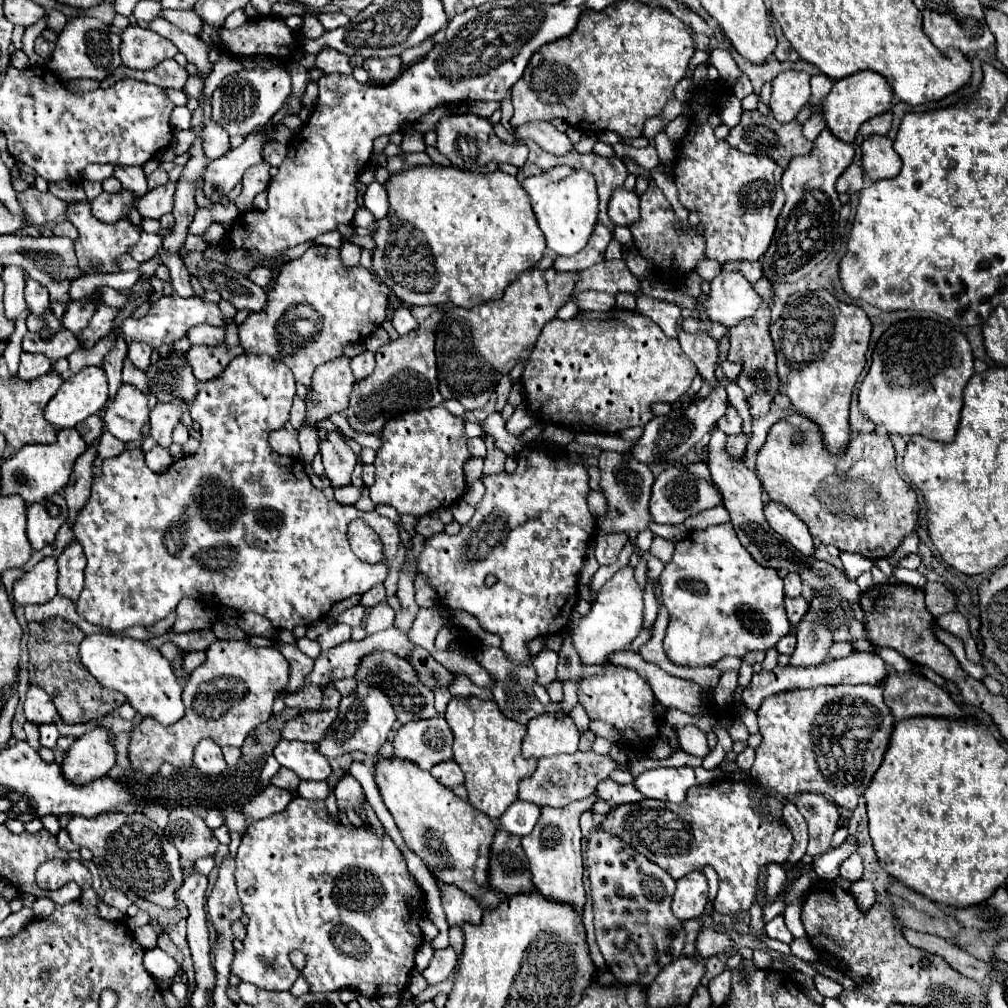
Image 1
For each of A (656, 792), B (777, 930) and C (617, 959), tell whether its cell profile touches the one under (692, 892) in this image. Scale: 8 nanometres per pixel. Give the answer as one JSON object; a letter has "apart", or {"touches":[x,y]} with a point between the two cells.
{"A":"apart","B":"apart","C":{"touches":[671,902]}}

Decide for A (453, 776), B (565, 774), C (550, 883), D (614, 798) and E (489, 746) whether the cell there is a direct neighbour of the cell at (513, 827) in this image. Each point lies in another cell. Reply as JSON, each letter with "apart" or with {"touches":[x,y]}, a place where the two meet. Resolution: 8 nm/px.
{"A":"apart","B":{"touches":[529,802]},"C":{"touches":[534,825]},"D":"apart","E":{"touches":[505,810]}}

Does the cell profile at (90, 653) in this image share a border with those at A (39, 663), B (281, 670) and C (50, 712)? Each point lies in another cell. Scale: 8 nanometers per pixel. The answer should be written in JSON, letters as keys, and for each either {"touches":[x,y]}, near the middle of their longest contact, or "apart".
{"A":{"touches":[93,676]},"B":{"touches":[179,718]},"C":"apart"}

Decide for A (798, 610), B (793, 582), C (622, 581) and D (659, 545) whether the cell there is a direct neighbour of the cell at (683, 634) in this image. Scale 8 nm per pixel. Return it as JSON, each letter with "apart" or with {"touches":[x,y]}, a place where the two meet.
{"A":{"touches":[785,613]},"B":{"touches":[783,587]},"C":"apart","D":{"touches":[672,554]}}

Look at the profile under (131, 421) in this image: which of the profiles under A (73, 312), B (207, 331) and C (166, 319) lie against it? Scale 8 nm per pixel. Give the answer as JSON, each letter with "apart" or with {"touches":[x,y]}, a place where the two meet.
{"A":"apart","B":"apart","C":"apart"}

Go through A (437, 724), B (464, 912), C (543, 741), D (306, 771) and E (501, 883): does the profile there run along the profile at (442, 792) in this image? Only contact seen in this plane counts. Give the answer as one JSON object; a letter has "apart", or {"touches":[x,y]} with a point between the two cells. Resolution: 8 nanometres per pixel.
{"A":{"touches":[411,761]},"B":{"touches":[463,891]},"C":"apart","D":"apart","E":{"touches":[488,868]}}

